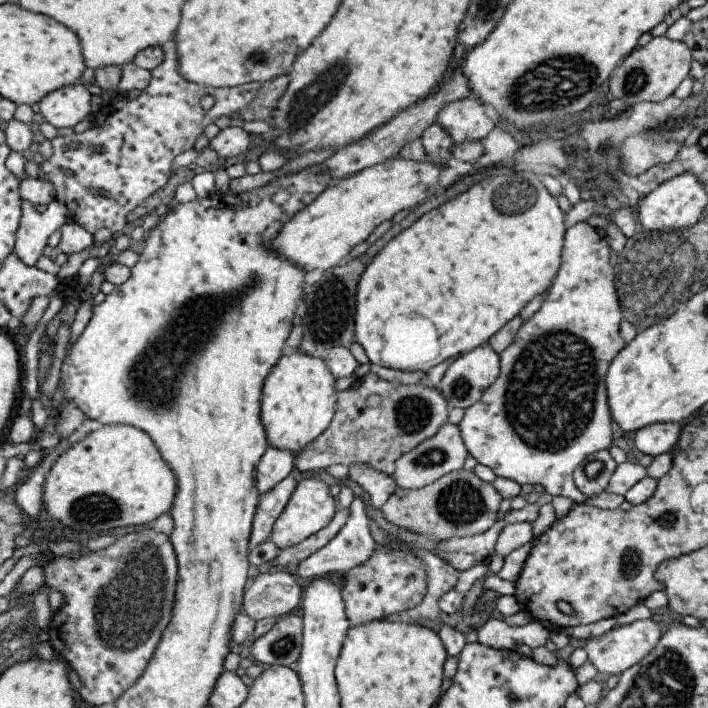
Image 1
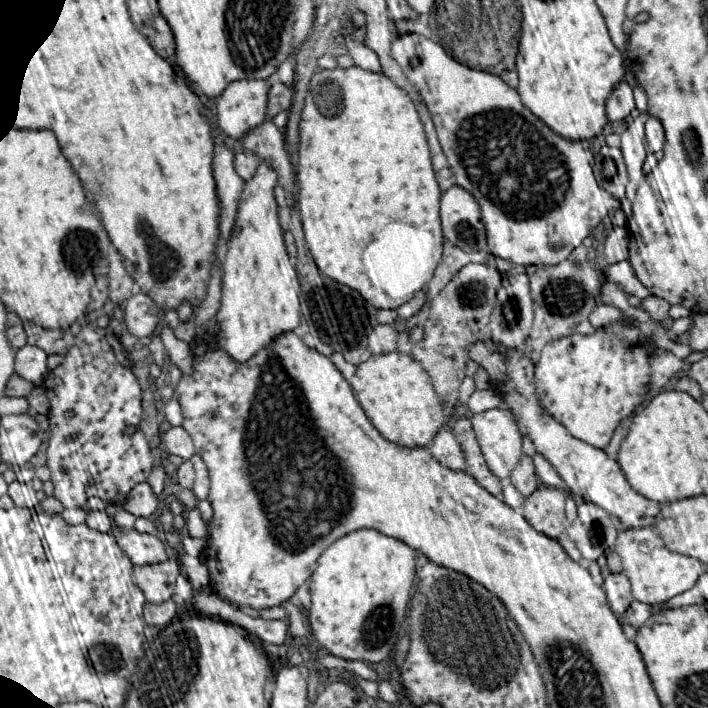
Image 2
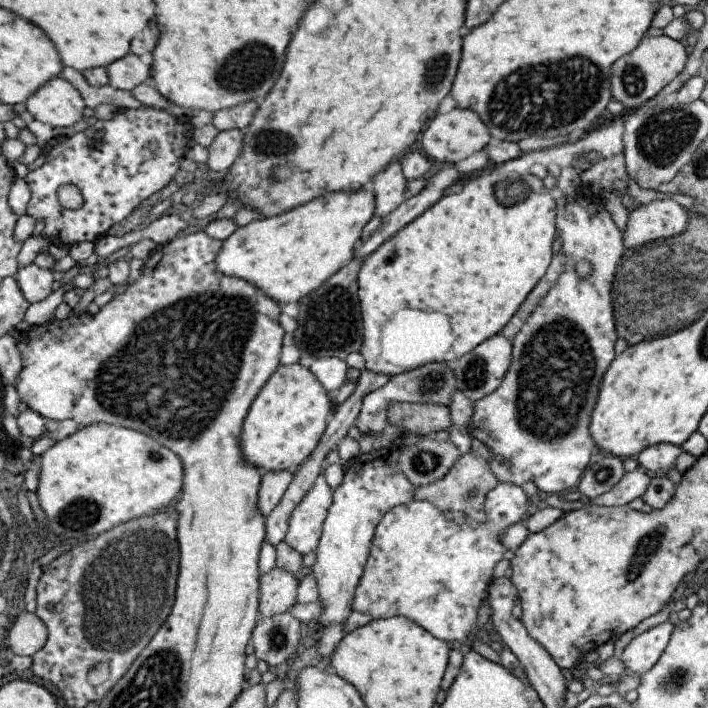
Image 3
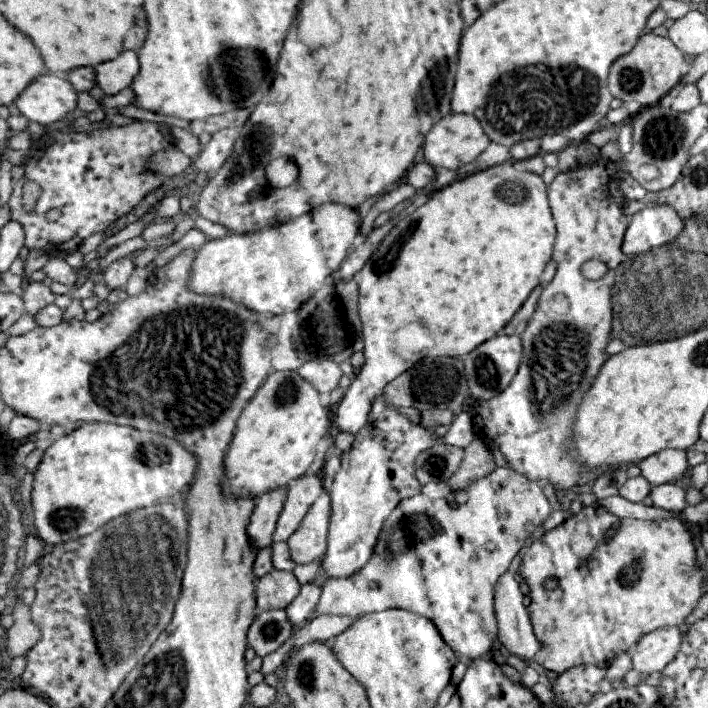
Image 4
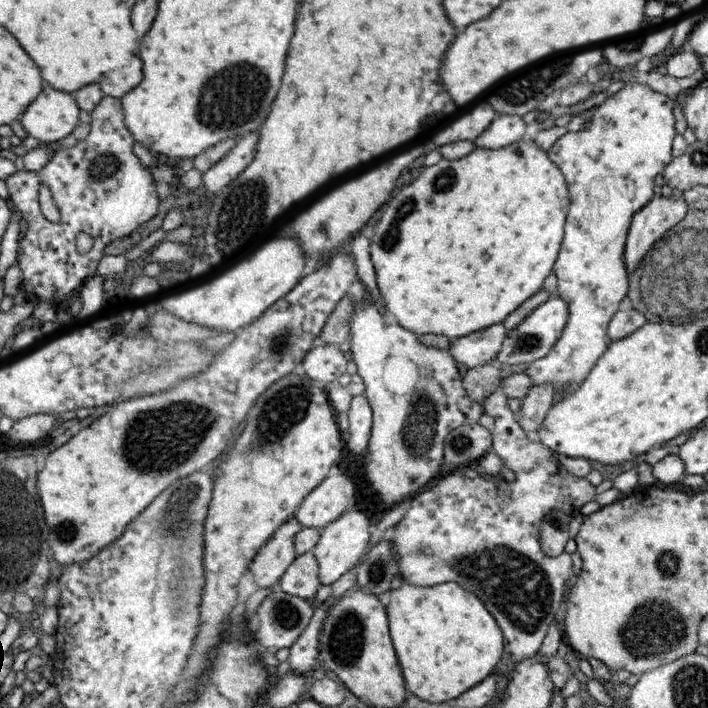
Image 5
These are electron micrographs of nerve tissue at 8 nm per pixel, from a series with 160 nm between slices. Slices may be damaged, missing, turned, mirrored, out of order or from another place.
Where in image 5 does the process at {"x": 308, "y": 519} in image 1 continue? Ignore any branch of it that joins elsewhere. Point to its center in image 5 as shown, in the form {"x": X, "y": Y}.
{"x": 345, "y": 541}

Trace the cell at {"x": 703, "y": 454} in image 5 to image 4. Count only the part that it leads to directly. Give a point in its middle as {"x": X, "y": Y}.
{"x": 666, "y": 466}

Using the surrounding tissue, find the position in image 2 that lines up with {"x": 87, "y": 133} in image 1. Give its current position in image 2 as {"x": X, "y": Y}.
{"x": 55, "y": 430}

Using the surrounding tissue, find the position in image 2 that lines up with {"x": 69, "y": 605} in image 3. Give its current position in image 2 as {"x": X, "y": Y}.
{"x": 450, "y": 690}

